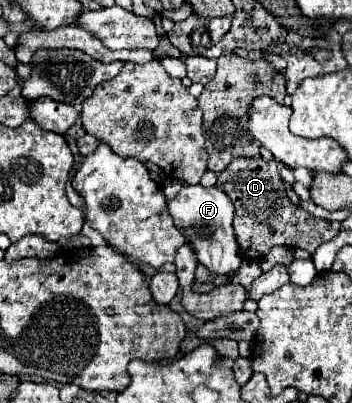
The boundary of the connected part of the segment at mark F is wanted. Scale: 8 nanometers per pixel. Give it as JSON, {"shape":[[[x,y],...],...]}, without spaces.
{"shape":[[[184,185],[174,199],[168,199],[166,207],[168,207],[168,215],[174,219],[174,225],[182,229],[186,241],[192,245],[198,263],[208,267],[208,271],[226,275],[228,271],[236,271],[242,265],[242,257],[232,229],[234,207],[222,189]]]}

